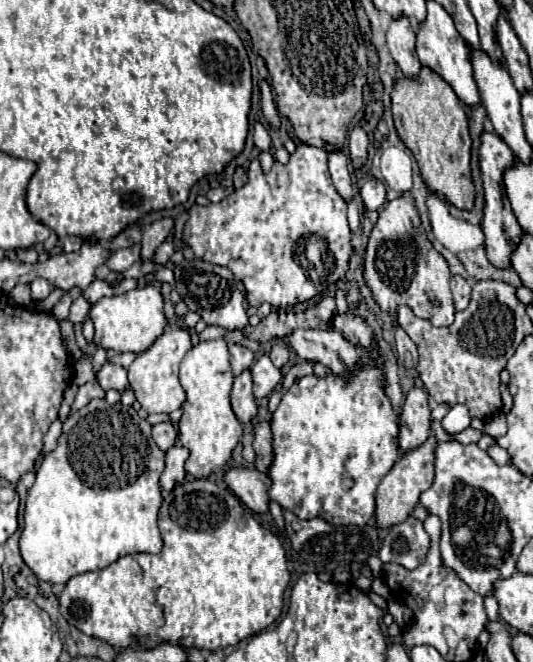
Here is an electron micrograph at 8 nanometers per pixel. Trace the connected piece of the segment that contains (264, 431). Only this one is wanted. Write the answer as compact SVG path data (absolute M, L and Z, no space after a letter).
M259 422L255 426L253 448L255 448L255 454L257 454L255 468L259 472L269 472L271 462L273 462L273 434L271 434L269 422Z

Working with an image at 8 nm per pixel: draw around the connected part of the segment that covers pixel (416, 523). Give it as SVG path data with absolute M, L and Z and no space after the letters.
M409 516L405 522L391 526L379 550L379 558L381 562L395 562L407 570L413 570L425 562L427 550L429 534L425 532L423 522L415 516Z

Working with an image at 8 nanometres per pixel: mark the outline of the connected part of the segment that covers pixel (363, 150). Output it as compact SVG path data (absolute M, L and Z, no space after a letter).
M353 126L349 134L349 154L355 166L363 166L367 162L367 146L369 138L361 126Z

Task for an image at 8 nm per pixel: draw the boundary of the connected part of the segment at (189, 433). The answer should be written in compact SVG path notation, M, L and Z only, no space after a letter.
M219 338L193 346L181 362L179 378L183 390L187 392L183 416L179 420L179 442L191 452L189 460L185 462L185 470L193 478L209 478L215 470L227 466L235 446L243 436L243 426L229 404L233 370L229 364L227 342Z

